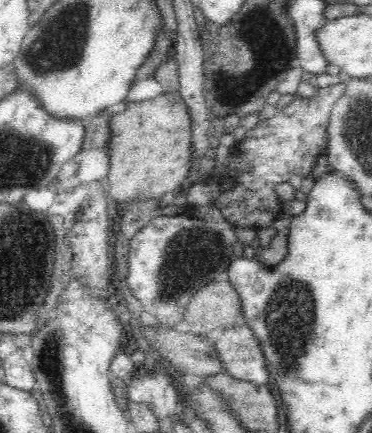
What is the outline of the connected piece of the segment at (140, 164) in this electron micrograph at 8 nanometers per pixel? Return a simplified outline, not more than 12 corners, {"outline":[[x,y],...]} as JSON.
{"outline":[[179,92],[111,115],[107,196],[121,208],[190,180]]}

